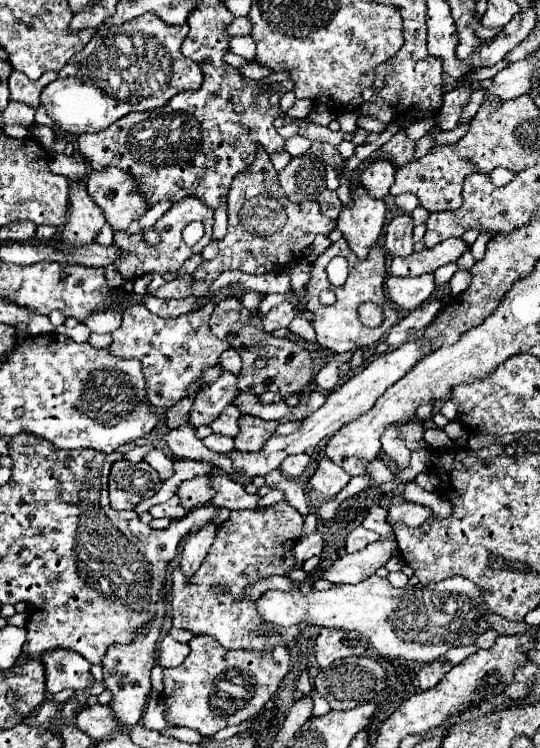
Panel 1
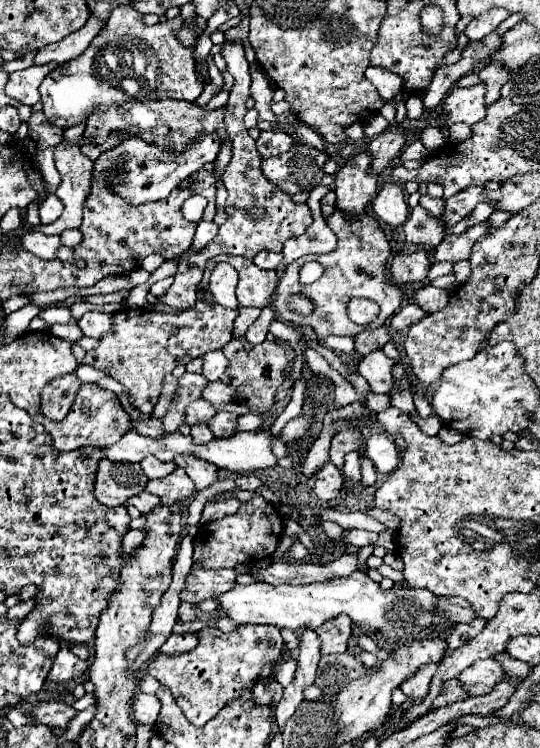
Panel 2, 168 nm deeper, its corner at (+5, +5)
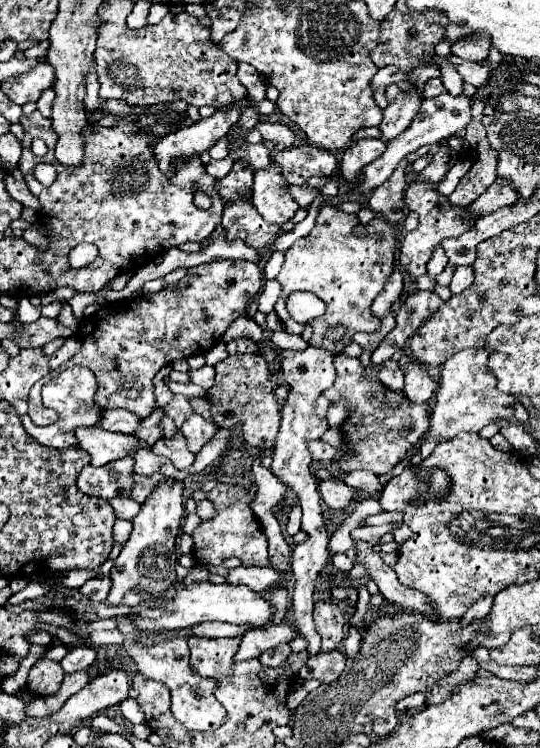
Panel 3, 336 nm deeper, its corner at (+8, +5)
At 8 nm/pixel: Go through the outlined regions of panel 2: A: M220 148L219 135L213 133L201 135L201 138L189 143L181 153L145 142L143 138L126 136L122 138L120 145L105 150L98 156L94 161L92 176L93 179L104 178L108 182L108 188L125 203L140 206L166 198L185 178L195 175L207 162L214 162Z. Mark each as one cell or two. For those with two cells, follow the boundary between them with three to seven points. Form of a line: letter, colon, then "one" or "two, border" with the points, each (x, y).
A: one

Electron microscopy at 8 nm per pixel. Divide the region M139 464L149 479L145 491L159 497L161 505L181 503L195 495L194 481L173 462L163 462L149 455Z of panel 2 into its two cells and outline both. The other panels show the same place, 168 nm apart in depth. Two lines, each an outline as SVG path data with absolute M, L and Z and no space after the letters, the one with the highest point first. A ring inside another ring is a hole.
M153 455L147 456L147 458L144 458L139 464L142 465L148 479L165 478L165 476L171 474L173 469L175 469L173 462L163 462L156 457L153 457Z
M179 467L165 478L149 479L145 491L159 497L161 505L184 502L196 493L194 481Z

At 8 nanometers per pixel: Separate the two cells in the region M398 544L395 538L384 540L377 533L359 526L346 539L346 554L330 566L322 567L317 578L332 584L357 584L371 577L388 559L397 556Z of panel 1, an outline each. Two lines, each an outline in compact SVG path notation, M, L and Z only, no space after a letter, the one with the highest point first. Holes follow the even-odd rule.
M359 526L353 529L346 539L346 554L355 553L368 547L370 543L376 543L380 540L380 535L377 533L365 529L365 527Z
M395 538L380 539L361 551L343 554L330 566L322 567L323 571L317 571L316 577L335 585L357 584L374 575L379 567L385 566L390 557L398 554Z

